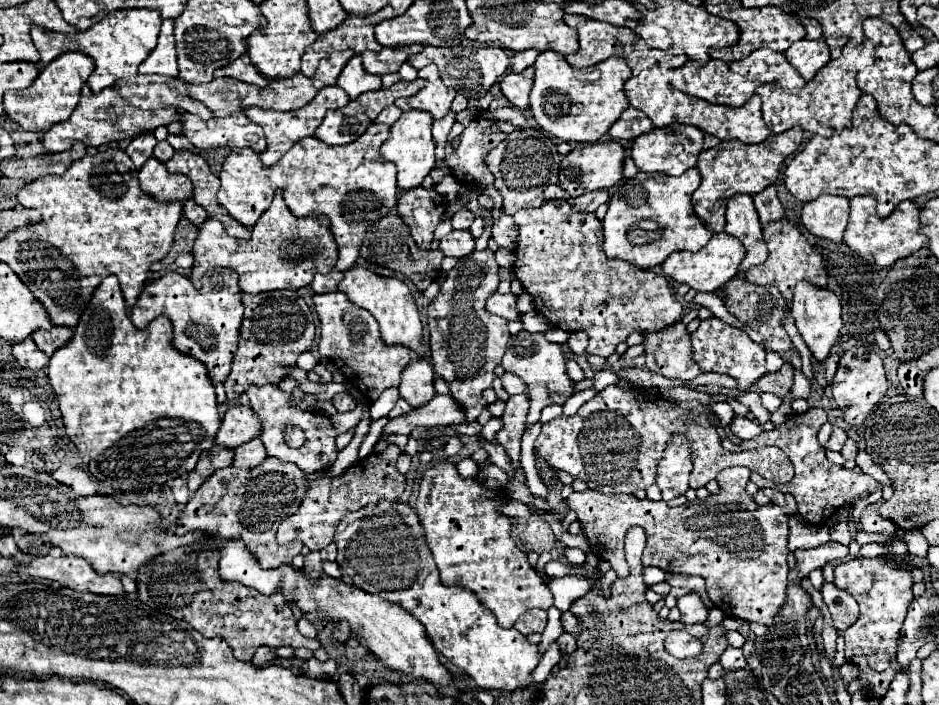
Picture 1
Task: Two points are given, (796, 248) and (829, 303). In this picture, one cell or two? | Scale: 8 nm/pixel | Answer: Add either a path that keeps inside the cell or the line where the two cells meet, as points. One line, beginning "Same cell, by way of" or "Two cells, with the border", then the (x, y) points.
Two cells, with the border (789, 304), (793, 299), (795, 286), (800, 281), (806, 280), (808, 281), (808, 283), (819, 285), (821, 288), (827, 287)

